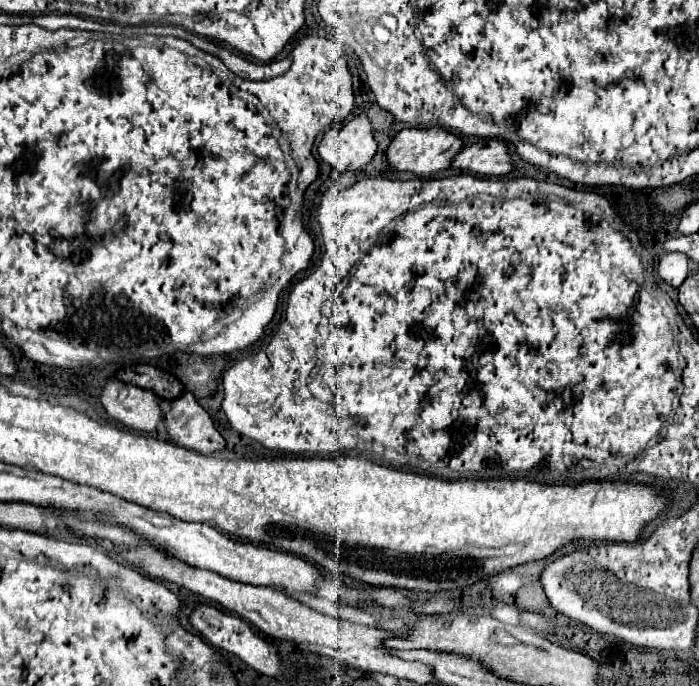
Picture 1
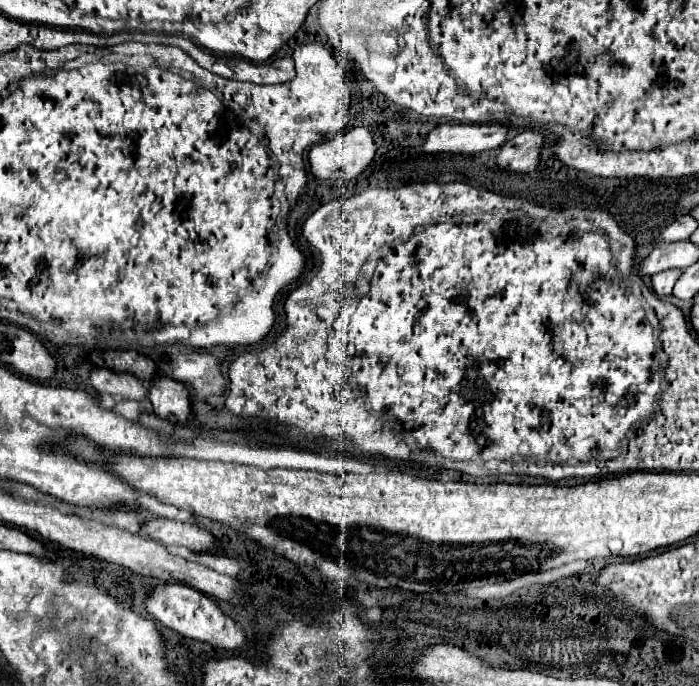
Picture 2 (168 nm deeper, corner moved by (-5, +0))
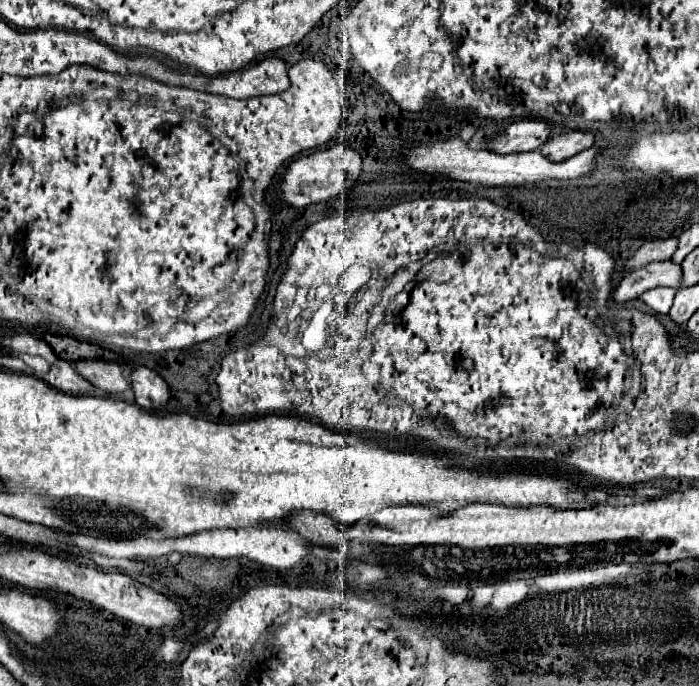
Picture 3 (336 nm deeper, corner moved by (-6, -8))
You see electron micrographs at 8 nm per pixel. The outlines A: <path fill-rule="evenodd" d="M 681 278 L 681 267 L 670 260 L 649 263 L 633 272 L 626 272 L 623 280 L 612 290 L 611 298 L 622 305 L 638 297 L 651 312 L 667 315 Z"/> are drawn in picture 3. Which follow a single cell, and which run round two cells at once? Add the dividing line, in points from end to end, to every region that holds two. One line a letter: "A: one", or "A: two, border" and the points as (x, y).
A: two, border (675, 288), (673, 286), (656, 286), (645, 290), (639, 297)

